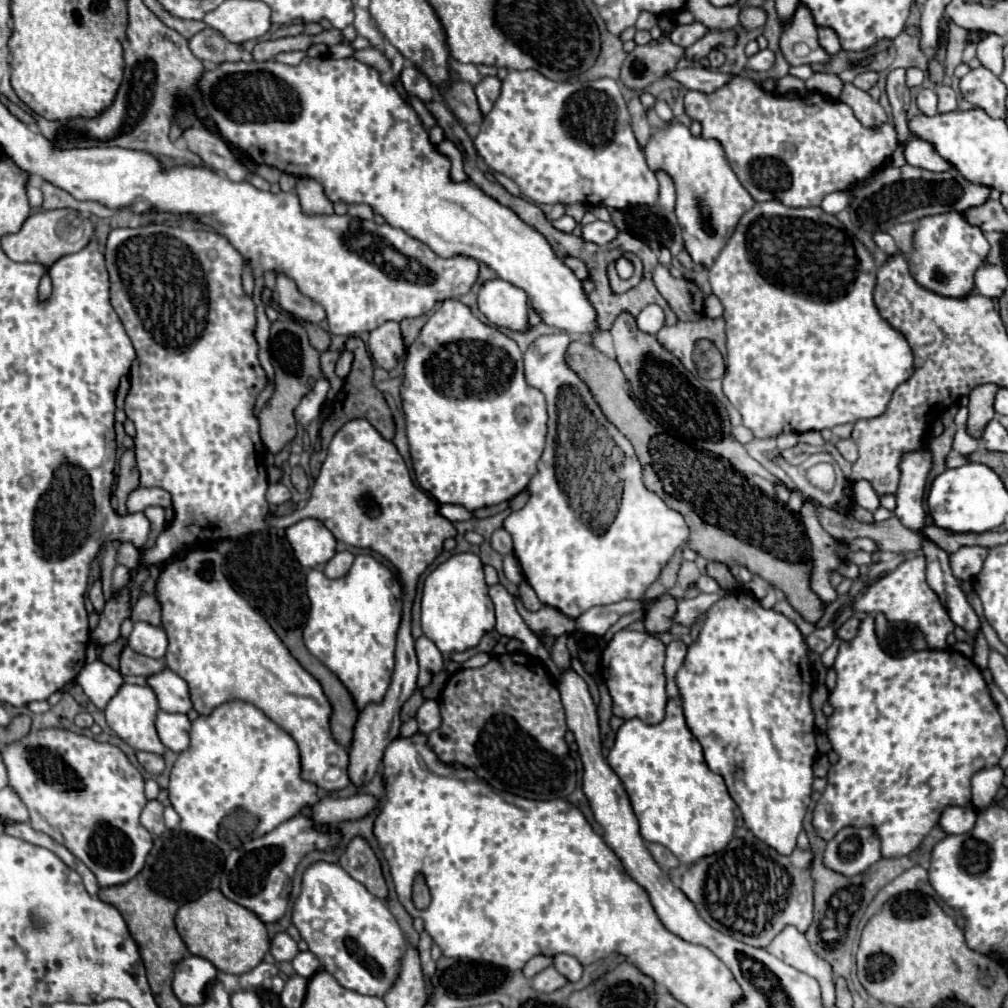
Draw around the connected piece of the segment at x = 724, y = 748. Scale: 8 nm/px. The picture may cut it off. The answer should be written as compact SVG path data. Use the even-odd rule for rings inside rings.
M744 591L744 593L736 593L736 595L726 595L718 603L712 605L712 609L708 611L708 615L704 619L698 641L688 647L686 661L676 675L676 683L678 683L678 689L680 689L682 703L684 703L686 725L694 733L694 737L700 741L708 767L712 771L720 773L726 779L728 793L736 801L736 805L740 807L746 827L760 841L764 841L766 845L770 845L772 849L776 849L782 855L790 855L796 849L796 837L802 831L802 821L804 821L804 815L806 815L808 805L810 805L812 779L814 779L812 763L814 763L814 757L816 757L816 733L814 733L814 713L812 713L812 707L810 707L810 693L812 693L814 677L812 677L810 661L808 661L806 653L808 653L808 647L806 647L806 641L804 641L802 633L798 631L798 627L790 619L786 619L782 613L776 613L772 609L764 609L750 591Z

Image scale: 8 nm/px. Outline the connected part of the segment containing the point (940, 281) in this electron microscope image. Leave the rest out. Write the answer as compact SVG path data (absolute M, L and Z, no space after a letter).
M944 213L934 217L924 217L918 223L914 235L914 253L910 257L910 273L914 279L944 297L964 297L972 289L972 275L988 255L988 241L978 227L972 227L964 221L960 213Z

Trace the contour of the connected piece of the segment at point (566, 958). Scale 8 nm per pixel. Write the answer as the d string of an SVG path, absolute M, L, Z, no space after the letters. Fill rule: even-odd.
M556 955L554 957L554 967L568 979L568 981L578 981L582 975L582 965L576 957L572 955Z

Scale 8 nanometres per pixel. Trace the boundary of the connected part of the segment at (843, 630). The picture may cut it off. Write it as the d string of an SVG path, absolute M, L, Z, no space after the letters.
M850 617L850 619L848 619L848 621L846 621L842 627L840 627L838 635L840 635L840 639L842 639L842 641L852 641L852 639L856 637L858 629L860 629L860 619Z

